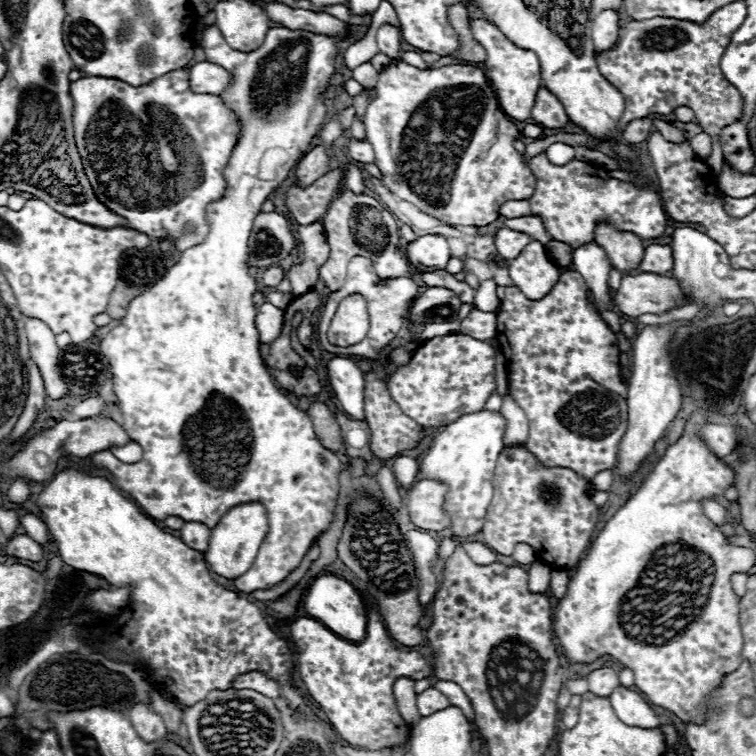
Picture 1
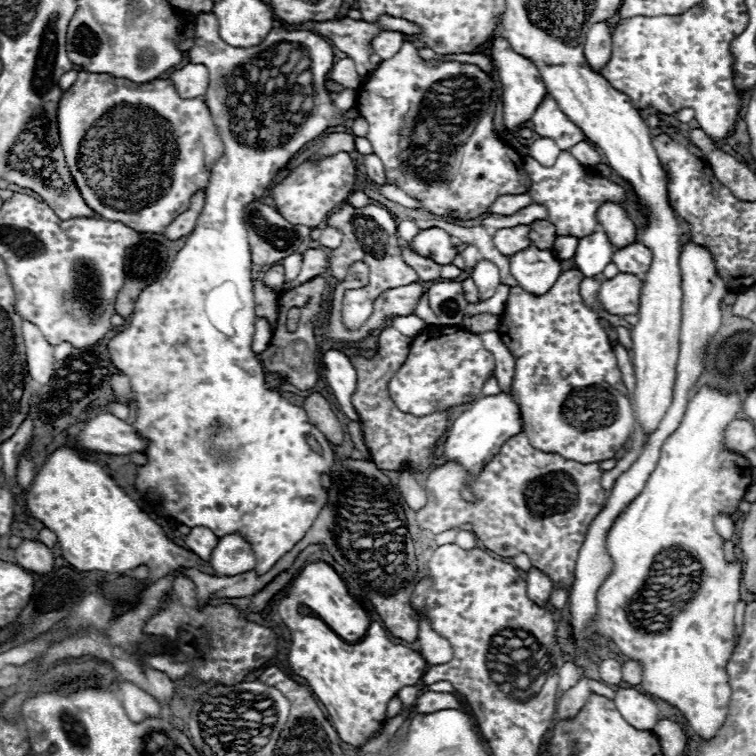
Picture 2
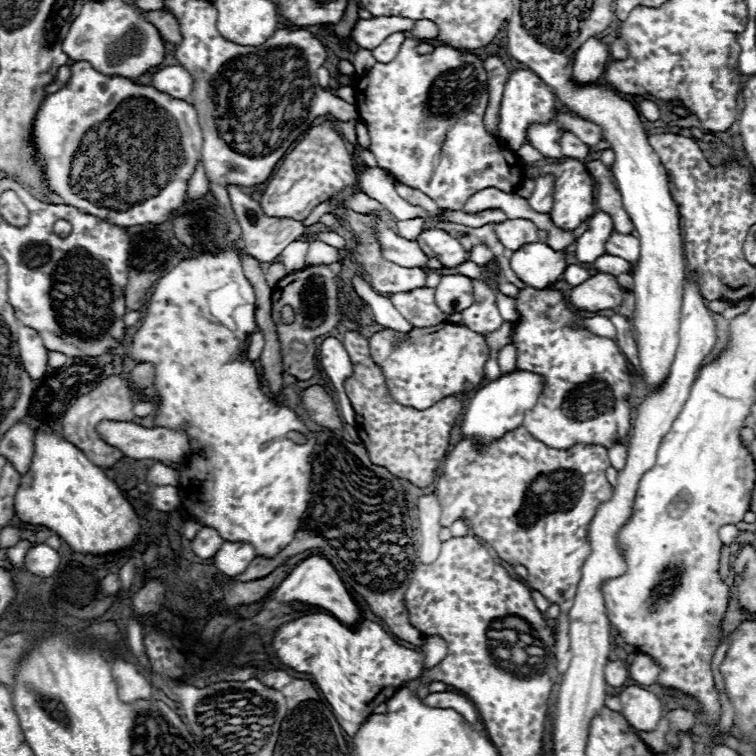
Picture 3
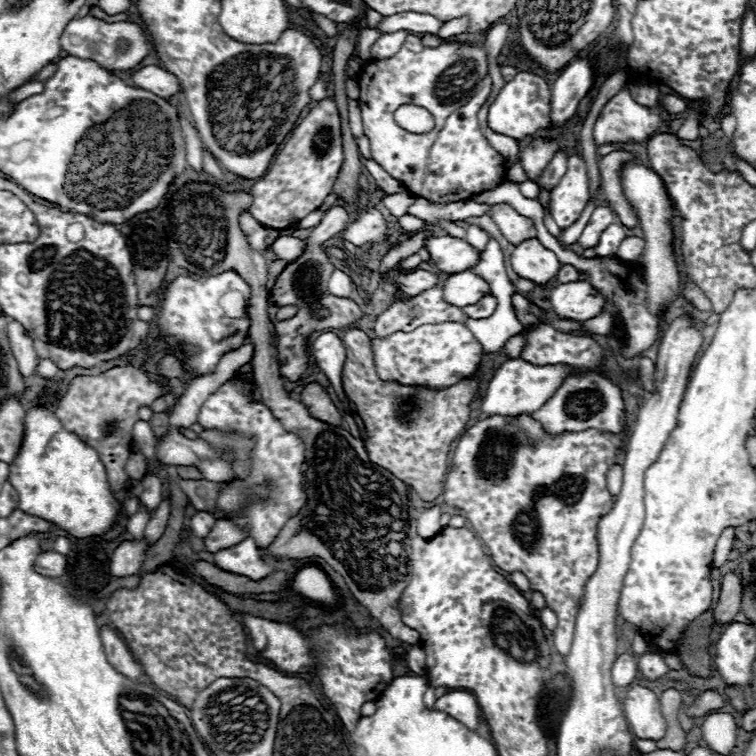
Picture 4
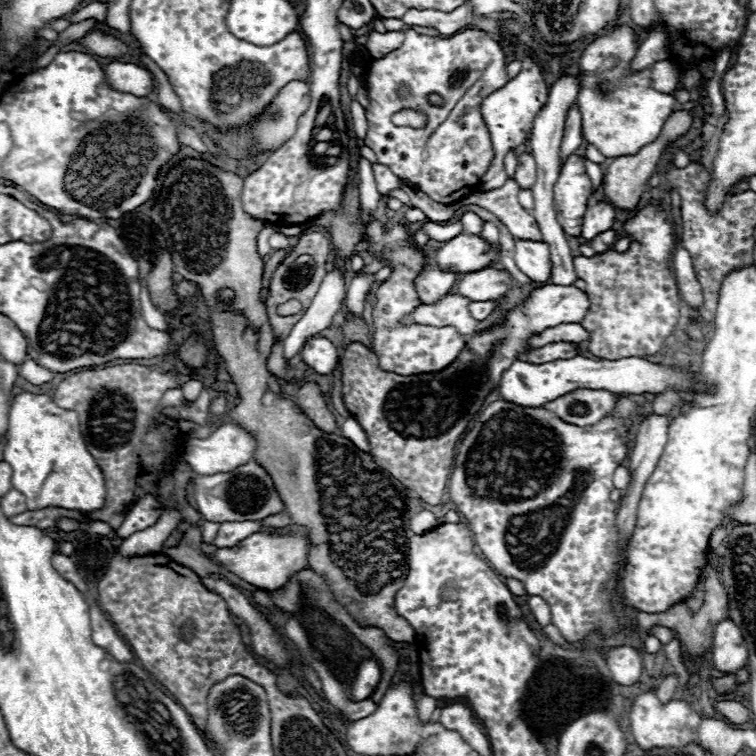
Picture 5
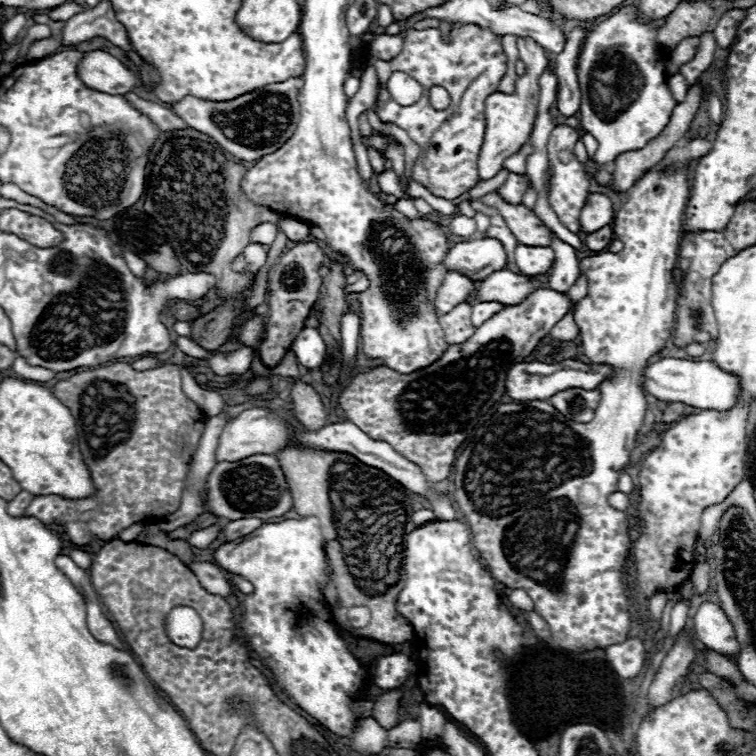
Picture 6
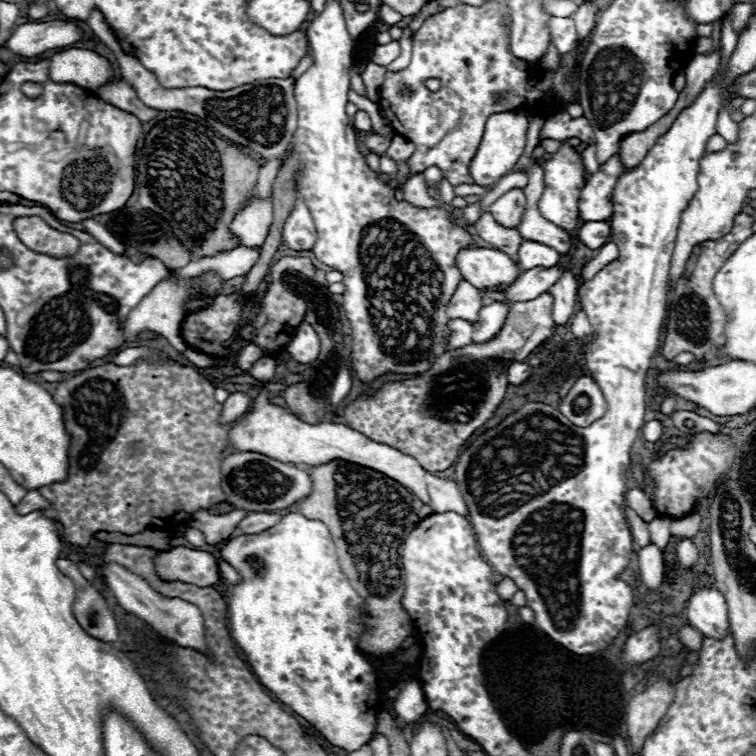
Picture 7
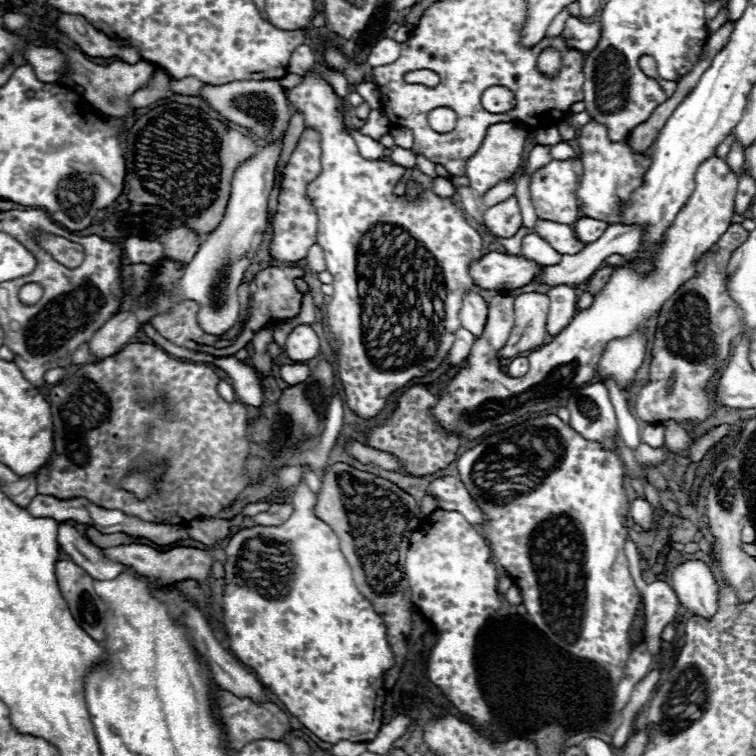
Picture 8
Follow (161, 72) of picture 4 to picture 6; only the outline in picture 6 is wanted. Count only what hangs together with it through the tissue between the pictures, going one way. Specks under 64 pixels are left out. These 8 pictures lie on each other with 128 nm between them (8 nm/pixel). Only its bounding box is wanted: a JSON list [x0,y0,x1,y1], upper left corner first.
[78,50,138,94]

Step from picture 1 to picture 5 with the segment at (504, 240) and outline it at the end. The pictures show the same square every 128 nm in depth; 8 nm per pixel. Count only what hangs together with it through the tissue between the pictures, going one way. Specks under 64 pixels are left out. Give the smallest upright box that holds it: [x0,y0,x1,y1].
[452,180,542,240]

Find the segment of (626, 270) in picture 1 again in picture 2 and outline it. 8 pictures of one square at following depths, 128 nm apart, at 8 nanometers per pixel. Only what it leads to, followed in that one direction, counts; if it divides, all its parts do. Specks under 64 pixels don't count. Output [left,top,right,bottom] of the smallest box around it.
[596,202,636,248]

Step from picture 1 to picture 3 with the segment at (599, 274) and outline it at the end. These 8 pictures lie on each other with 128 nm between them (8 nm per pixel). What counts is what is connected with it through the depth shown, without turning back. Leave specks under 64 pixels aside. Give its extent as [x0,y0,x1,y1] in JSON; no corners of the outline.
[576,212,614,264]

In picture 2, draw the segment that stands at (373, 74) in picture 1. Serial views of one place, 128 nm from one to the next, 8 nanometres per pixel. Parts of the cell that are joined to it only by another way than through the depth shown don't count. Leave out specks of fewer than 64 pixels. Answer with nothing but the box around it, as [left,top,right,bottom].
[304,18,382,78]

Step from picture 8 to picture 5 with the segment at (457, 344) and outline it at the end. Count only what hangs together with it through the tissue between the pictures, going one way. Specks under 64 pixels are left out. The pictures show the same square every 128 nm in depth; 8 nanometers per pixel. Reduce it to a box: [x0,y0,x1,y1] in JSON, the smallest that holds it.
[406,294,480,336]

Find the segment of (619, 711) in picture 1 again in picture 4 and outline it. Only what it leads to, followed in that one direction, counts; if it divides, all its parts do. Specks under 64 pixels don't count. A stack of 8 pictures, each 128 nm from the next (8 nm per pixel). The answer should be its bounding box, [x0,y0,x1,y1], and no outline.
[624,686,668,740]

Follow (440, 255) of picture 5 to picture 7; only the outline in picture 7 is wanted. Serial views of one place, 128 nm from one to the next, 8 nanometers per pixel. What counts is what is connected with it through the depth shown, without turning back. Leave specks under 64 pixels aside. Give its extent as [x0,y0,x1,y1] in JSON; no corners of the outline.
[456,248,522,290]

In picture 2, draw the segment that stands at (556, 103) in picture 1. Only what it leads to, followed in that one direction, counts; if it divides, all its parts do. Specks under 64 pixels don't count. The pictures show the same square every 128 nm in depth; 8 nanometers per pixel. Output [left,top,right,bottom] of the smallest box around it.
[528,96,586,150]

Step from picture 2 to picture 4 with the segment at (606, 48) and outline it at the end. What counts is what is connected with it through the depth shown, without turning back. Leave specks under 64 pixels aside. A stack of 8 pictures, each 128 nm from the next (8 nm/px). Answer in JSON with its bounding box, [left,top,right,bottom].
[550,58,594,132]

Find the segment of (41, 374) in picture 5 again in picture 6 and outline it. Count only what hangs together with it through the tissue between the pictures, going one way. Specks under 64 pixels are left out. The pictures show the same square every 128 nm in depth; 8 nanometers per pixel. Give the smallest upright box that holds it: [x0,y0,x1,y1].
[12,356,54,382]

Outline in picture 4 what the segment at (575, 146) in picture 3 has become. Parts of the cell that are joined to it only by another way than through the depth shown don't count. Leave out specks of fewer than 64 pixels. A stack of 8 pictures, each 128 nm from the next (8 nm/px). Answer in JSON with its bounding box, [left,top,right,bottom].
[488,72,550,140]

